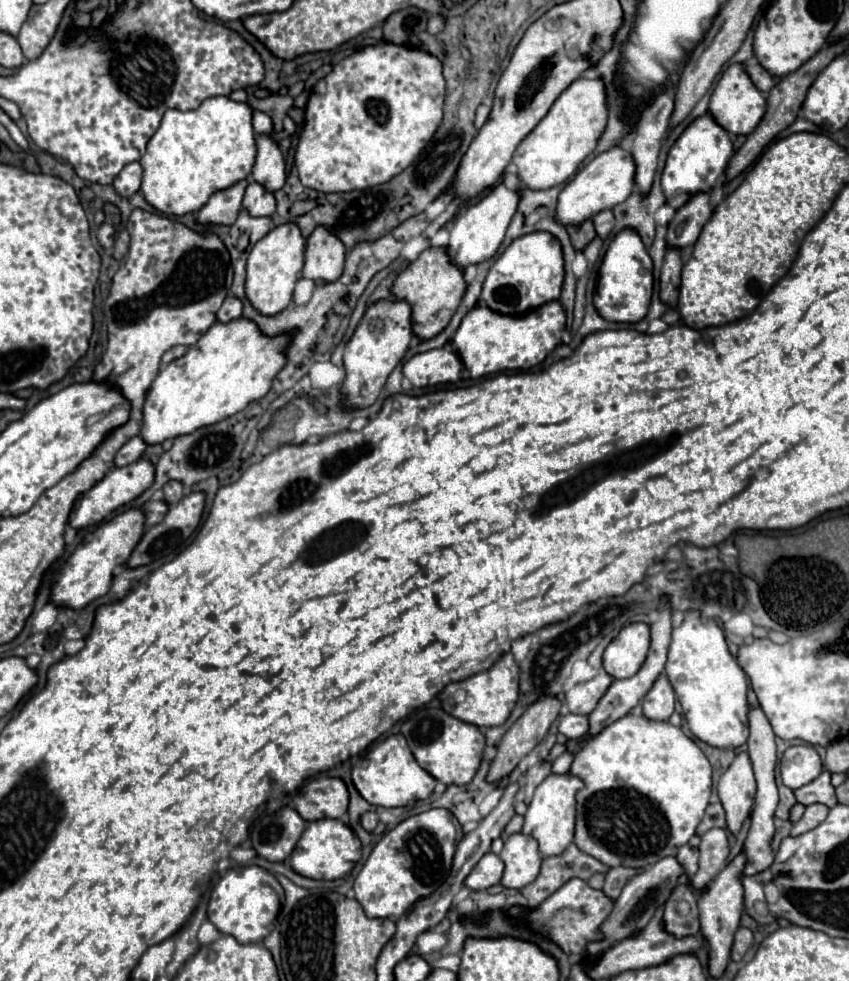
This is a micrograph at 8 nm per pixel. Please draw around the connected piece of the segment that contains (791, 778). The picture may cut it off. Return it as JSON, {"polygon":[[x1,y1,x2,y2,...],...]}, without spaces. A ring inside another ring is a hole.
{"polygon":[[791,746,785,750,781,760,783,784,791,790,801,788,815,780,823,770,821,758,813,746]]}

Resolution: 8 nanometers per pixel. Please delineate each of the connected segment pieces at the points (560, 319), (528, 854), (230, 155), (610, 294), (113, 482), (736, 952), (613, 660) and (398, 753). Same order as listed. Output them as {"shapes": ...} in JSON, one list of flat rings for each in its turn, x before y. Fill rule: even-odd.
{"shapes":[[[559,302,543,304,525,316,501,316,487,306,475,306,463,318,457,328,451,346,461,356,463,366,469,370,471,378,483,378,503,370,529,370,541,364,547,354,555,350,561,342,565,330,565,312]],[[513,834,505,838,505,846,501,850,501,860,505,862,505,874,501,884,505,888,525,888,535,882,541,870,541,852,537,848,537,840,525,834]],[[215,96,197,110,167,110,139,162,143,166,141,190,155,210,169,216,195,214,213,192,231,188,249,176,255,164,251,108,227,96]],[[625,228,611,240,603,256,597,292,593,298,595,308,605,320,635,324,645,318,651,294,653,294,653,260,641,242,641,236,635,230]],[[145,458,129,464,129,466,123,466,123,468,113,468,103,480,99,480,89,492,85,492,79,502,75,504,71,516,69,516,69,526,75,528,75,530,83,530,83,528,95,526,99,524,101,520,105,520,111,512,115,512,117,508,129,504,131,500,135,500,145,488,151,486,153,482,153,464]],[[739,928,735,932,735,942,733,942,733,950,731,950,731,960,733,962,741,962,743,954,751,948,753,944,753,932,749,928]],[[629,624,611,640,603,654,603,668,613,678,631,678,647,658,651,644,647,624]],[[403,734,387,736,383,742,379,742,375,748,371,748,357,764,353,766,353,784,359,790,359,794,373,806,383,808,395,808,405,806,409,802,417,802,427,798,435,788,435,778,425,772,413,754,409,752,409,746,405,742]]]}

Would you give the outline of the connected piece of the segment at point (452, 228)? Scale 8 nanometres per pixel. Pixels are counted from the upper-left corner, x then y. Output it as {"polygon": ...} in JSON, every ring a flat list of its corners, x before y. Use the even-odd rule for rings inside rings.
{"polygon":[[499,182,489,194,485,194,477,204,465,208,455,220,453,224,449,224,449,246,447,246,447,254,451,256,451,262,457,264,459,268,465,268,469,264,477,264,483,260,489,260,495,256,495,252,499,250,505,232,511,224,513,212,517,212,517,204,521,200,521,190,509,190,503,182]]}

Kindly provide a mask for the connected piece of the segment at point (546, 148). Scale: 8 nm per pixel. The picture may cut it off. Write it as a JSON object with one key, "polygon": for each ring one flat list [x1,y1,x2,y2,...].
{"polygon":[[601,78,575,80,551,106,547,116,523,138,513,154,519,180,533,190,553,188,567,182,577,166,595,150,599,138,607,128,609,104,607,88]]}

